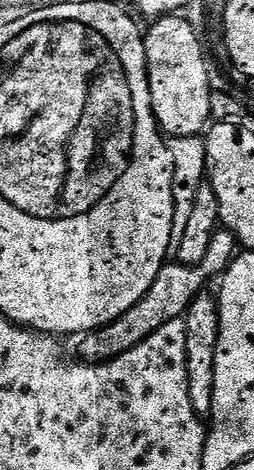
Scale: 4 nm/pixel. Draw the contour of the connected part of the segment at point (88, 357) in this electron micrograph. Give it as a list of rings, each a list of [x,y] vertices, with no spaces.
[[[224,227],[218,228],[211,239],[211,247],[207,249],[207,255],[201,260],[200,265],[166,263],[155,279],[155,283],[138,305],[131,311],[127,311],[125,316],[117,321],[112,321],[101,329],[94,329],[82,340],[85,341],[81,345],[81,353],[85,356],[82,358],[89,363],[114,361],[116,357],[122,357],[124,353],[142,345],[148,337],[155,335],[155,331],[159,331],[167,323],[182,320],[188,314],[190,303],[200,297],[206,288],[205,280],[208,277],[220,278],[238,253],[237,238],[231,230]]]

